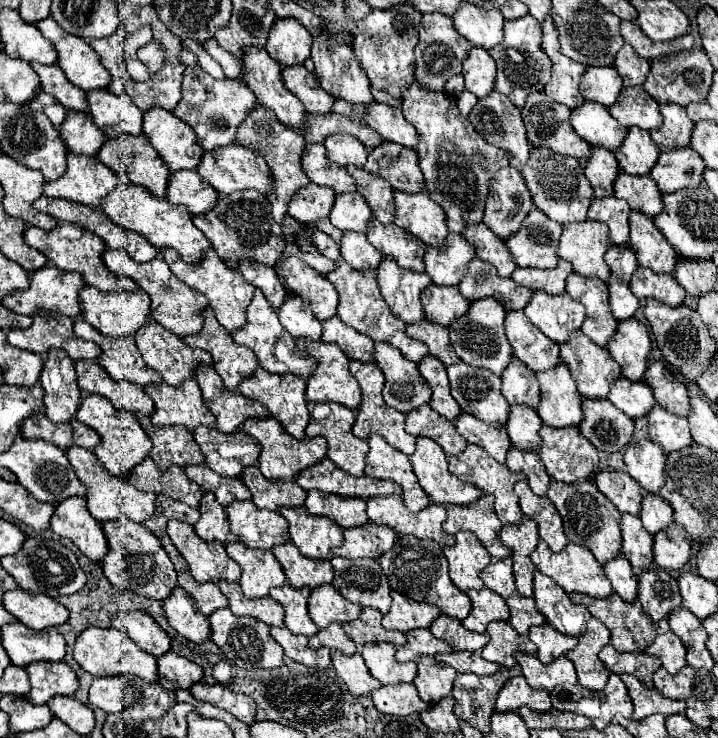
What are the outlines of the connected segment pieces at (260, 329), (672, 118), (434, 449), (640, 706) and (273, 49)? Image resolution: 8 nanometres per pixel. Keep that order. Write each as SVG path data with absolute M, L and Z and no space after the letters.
M260 290L254 292L254 298L246 310L246 324L244 328L238 328L238 330L232 330L232 340L242 344L242 346L248 346L262 368L266 368L270 374L296 374L300 378L308 378L314 370L316 370L316 360L312 360L312 356L308 356L306 352L302 352L294 338L284 330L284 326L280 324L278 320L278 314L276 310L268 304L268 300L264 298L264 294Z
M664 104L660 106L660 114L664 116L662 126L658 130L650 130L652 142L658 146L658 150L668 152L688 146L694 122L688 118L686 110L678 104Z
M416 438L416 450L410 456L410 462L414 466L414 474L418 476L418 482L420 482L422 490L428 494L428 498L434 504L472 504L482 494L474 484L462 482L448 472L444 450L430 438Z
M630 674L620 676L622 682L628 688L628 694L634 704L634 720L642 720L652 714L662 714L662 716L672 716L672 714L682 714L684 712L684 700L670 700L656 692L652 686L644 686L640 680L636 680Z
M278 18L270 28L266 50L276 62L296 66L304 64L304 60L310 56L310 44L312 36L298 20Z

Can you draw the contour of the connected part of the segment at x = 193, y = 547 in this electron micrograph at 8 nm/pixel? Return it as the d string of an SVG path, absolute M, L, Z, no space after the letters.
M170 520L166 524L166 534L170 536L172 544L188 562L190 574L196 582L238 582L240 580L240 566L228 556L224 544L212 540L200 540L194 528L188 522Z

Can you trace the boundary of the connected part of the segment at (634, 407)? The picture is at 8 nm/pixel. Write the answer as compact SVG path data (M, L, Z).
M620 376L620 380L616 380L616 384L612 384L608 400L630 418L646 416L650 412L650 408L656 404L648 384L630 382L624 376Z

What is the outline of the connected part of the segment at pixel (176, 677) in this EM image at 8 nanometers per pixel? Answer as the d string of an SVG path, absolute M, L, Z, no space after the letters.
M166 652L156 660L158 666L158 682L168 690L190 688L192 684L202 680L202 668L188 658L182 658L174 652Z

